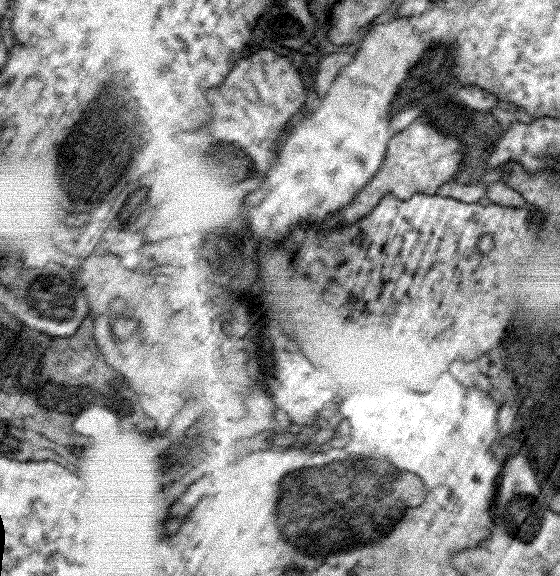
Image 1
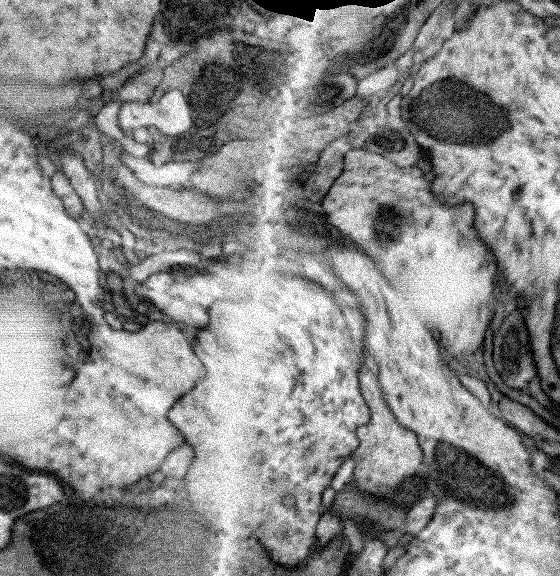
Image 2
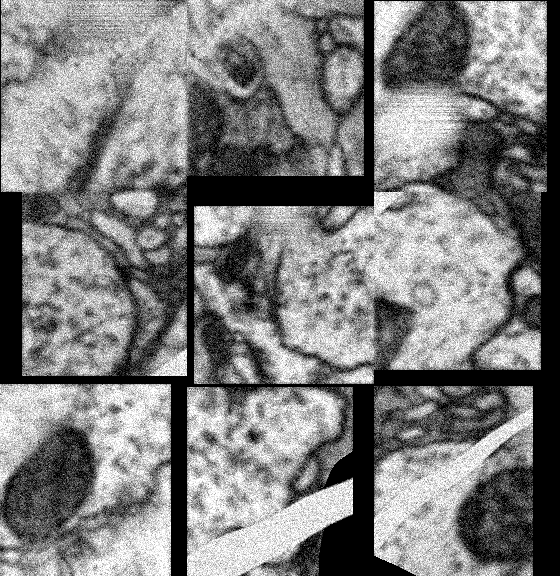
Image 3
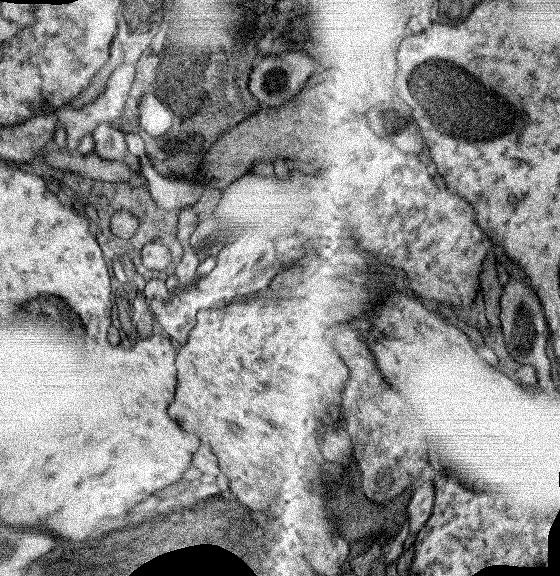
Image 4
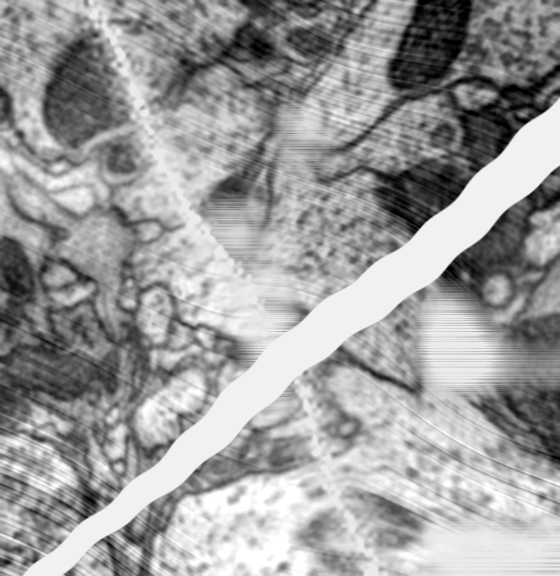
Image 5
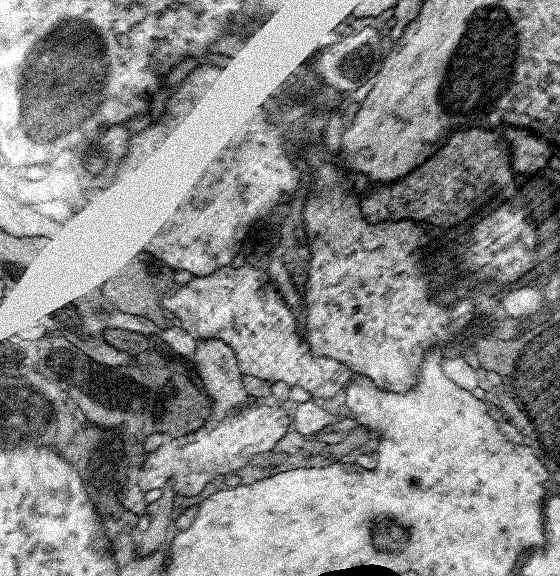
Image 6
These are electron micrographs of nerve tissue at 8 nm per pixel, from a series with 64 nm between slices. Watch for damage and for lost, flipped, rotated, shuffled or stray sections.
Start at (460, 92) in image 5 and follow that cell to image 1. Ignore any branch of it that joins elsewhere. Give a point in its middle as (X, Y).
(473, 98)

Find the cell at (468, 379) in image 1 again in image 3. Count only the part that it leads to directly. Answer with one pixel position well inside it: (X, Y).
(267, 575)

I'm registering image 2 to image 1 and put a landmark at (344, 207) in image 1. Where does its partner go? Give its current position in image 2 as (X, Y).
(370, 369)

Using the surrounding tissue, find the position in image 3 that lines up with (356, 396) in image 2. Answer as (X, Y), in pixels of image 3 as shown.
(350, 227)

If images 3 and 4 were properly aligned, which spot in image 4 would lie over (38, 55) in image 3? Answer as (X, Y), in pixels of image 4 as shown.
(491, 239)

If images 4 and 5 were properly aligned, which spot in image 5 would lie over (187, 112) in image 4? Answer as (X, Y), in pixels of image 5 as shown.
(88, 367)

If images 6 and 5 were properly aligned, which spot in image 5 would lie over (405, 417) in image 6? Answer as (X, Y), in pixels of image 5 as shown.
(398, 405)

